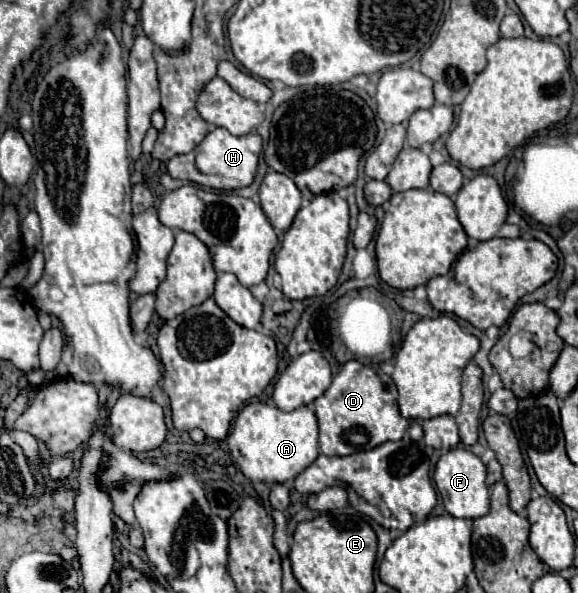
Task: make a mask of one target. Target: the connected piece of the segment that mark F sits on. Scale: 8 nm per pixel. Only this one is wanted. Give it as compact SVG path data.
M452 449L444 453L434 469L434 483L436 483L438 493L442 495L446 513L460 519L476 519L488 513L490 499L488 499L488 487L484 481L486 481L486 467L468 449Z

